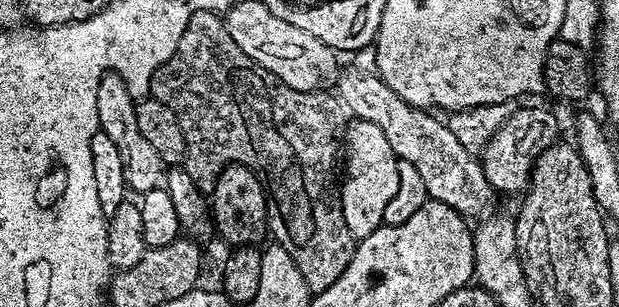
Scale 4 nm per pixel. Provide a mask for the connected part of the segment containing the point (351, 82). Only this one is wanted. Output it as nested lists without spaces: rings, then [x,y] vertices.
[[[347,74],[339,82],[339,94],[343,97],[343,102],[352,110],[356,119],[364,118],[373,124],[377,124],[377,128],[381,128],[381,132],[385,132],[385,140],[389,140],[391,151],[395,153],[396,159],[413,164],[413,168],[417,170],[421,176],[421,184],[425,184],[428,199],[440,202],[441,204],[449,204],[449,208],[453,208],[457,213],[466,216],[468,219],[478,219],[483,209],[487,206],[487,201],[493,197],[491,185],[483,178],[483,167],[478,161],[475,162],[472,153],[461,146],[457,142],[456,137],[442,121],[438,122],[436,115],[431,112],[420,110],[414,106],[408,106],[406,102],[396,96],[387,85],[379,81],[378,77],[358,78],[355,74]]]

